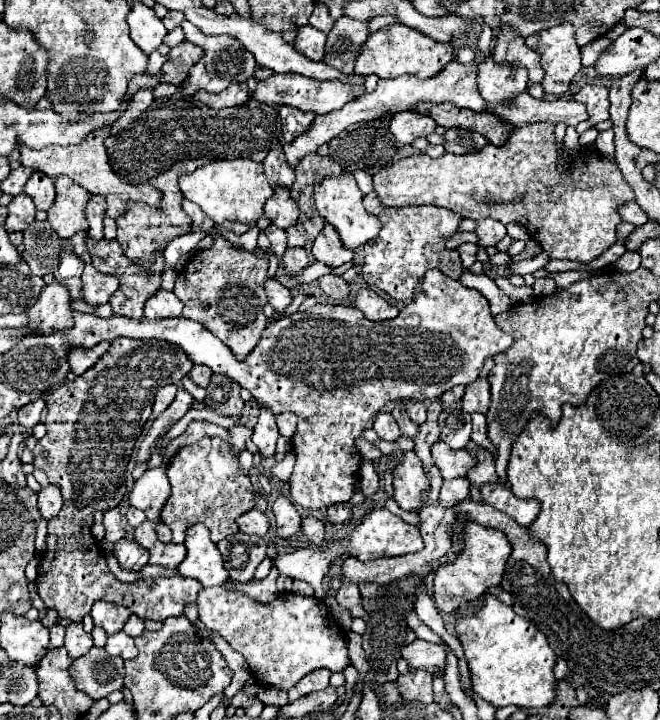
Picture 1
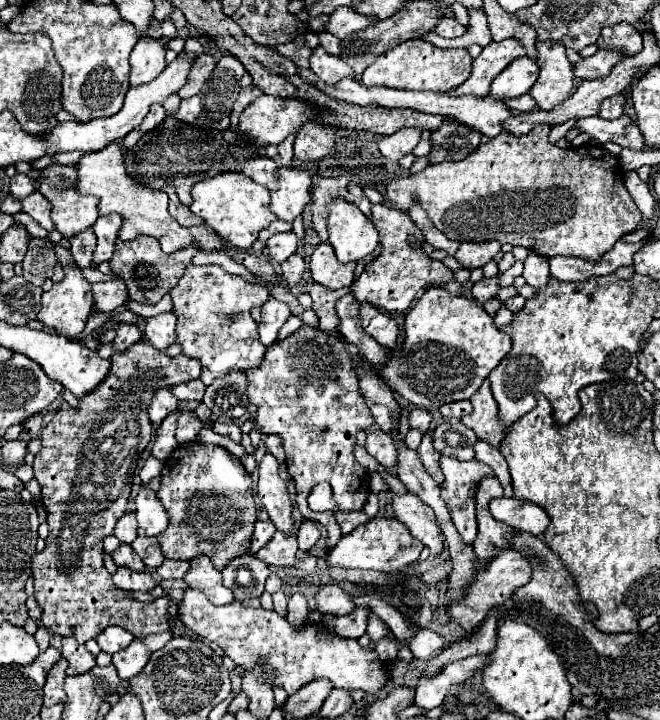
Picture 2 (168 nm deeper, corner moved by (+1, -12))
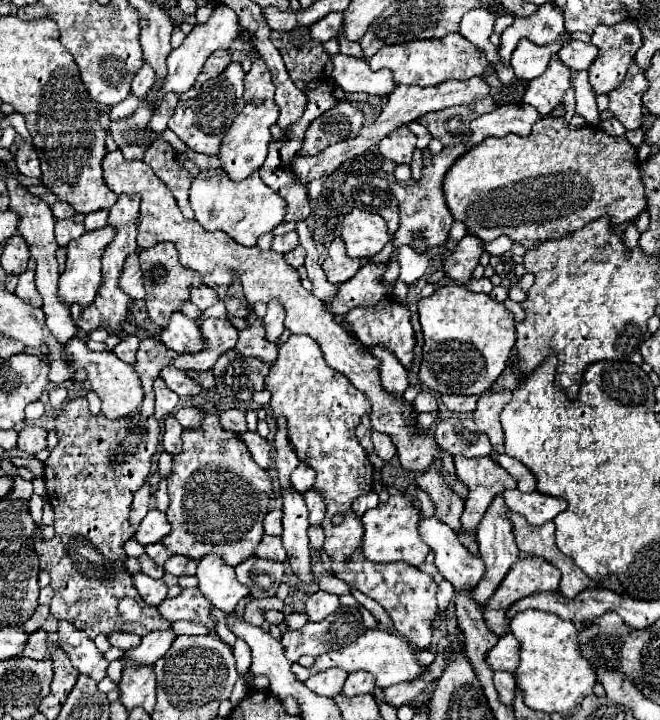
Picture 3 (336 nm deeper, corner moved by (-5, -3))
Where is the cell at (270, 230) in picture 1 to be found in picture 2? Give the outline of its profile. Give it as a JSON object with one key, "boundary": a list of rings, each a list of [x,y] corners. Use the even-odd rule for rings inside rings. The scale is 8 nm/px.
{"boundary":[[[286,232],[286,234],[274,234],[272,238],[268,238],[266,246],[270,250],[270,258],[278,264],[282,264],[288,256],[292,256],[296,252],[296,244],[298,238],[294,232]]]}

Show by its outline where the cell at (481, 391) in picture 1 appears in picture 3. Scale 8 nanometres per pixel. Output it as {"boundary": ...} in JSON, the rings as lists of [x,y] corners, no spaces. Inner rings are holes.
{"boundary":[[[486,391],[478,397],[478,407],[474,411],[474,423],[480,431],[484,431],[490,437],[490,443],[494,451],[504,451],[504,431],[500,423],[502,409],[510,403],[512,391]]]}

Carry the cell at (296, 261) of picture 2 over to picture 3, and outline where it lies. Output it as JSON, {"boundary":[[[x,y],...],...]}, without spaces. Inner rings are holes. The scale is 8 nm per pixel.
{"boundary":[[[298,245],[294,251],[286,253],[286,255],[284,255],[284,259],[286,259],[286,263],[288,263],[288,265],[292,265],[294,269],[298,269],[298,267],[304,263],[304,255],[306,255],[306,251]]]}

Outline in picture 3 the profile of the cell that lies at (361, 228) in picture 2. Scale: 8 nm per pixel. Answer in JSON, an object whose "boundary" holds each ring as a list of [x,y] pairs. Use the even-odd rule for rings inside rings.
{"boundary":[[[352,209],[342,221],[342,241],[348,257],[364,259],[368,255],[376,255],[390,239],[384,219],[376,213]]]}

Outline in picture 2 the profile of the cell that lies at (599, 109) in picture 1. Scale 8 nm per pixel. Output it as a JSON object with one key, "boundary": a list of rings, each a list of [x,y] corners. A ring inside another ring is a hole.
{"boundary":[[[626,94],[612,96],[612,98],[602,102],[602,108],[600,108],[598,116],[604,118],[604,120],[616,120],[624,114],[624,104],[626,104]]]}

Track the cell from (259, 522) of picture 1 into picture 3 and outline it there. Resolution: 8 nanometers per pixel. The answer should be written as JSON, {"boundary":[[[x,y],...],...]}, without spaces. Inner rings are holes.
{"boundary":[[[280,509],[268,511],[264,517],[264,533],[266,535],[280,535]]]}

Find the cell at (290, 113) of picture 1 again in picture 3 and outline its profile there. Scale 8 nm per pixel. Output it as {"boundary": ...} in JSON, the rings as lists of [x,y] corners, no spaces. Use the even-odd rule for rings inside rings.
{"boundary":[[[338,103],[308,125],[300,155],[318,155],[328,145],[356,137],[362,121],[364,113],[358,107],[350,103]]]}

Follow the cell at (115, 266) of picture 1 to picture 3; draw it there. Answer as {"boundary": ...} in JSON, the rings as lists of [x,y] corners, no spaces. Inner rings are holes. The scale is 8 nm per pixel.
{"boundary":[[[130,333],[130,335],[122,337],[122,341],[114,347],[116,357],[120,357],[120,359],[126,361],[126,363],[134,363],[134,361],[136,361],[138,343],[140,343],[140,337],[138,337],[136,333]]]}

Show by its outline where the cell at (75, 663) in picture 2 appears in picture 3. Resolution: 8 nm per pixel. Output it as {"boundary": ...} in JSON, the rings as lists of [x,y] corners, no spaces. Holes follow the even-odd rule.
{"boundary":[[[60,621],[58,627],[58,643],[72,659],[74,667],[88,675],[94,681],[100,681],[106,677],[108,661],[102,657],[102,653],[96,649],[94,641],[84,635],[84,631],[78,631],[68,621]]]}

